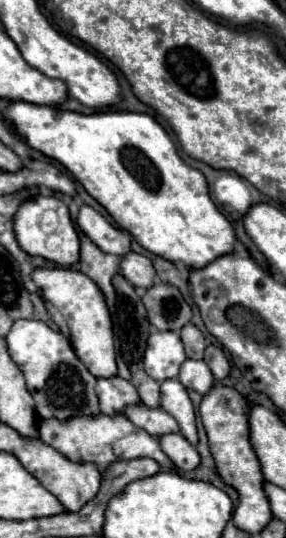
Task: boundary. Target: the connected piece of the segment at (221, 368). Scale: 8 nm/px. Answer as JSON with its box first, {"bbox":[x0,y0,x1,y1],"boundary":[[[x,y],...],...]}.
{"bbox":[203,345,229,381],"boundary":[[[209,345],[205,349],[205,359],[203,361],[209,365],[209,369],[211,369],[211,373],[215,375],[217,381],[223,381],[229,375],[229,361],[219,347]]]}

